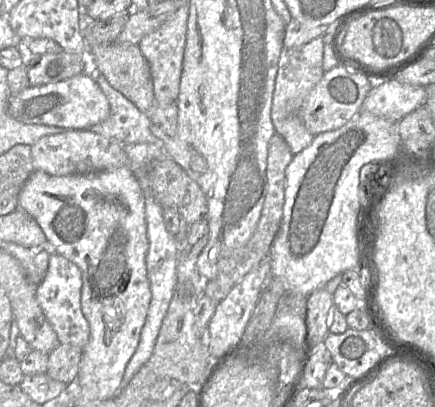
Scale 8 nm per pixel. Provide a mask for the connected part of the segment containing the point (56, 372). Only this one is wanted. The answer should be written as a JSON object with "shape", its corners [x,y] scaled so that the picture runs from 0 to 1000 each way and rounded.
{"shape":[[[133,845],[113,870],[106,919],[124,934],[163,943],[175,934],[191,857],[161,845]]]}

